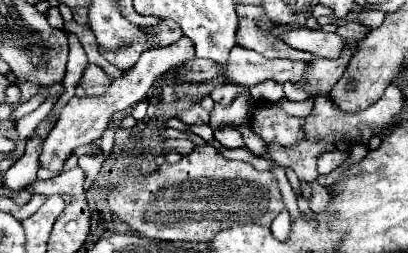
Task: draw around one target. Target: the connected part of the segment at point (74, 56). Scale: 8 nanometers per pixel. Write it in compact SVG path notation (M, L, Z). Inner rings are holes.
M68 33L67 38L69 42L69 55L66 73L62 80L64 84L64 93L62 98L54 104L52 109L52 112L57 116L60 115L66 102L75 95L76 85L81 80L82 73L88 63L87 55L78 38L72 33Z

